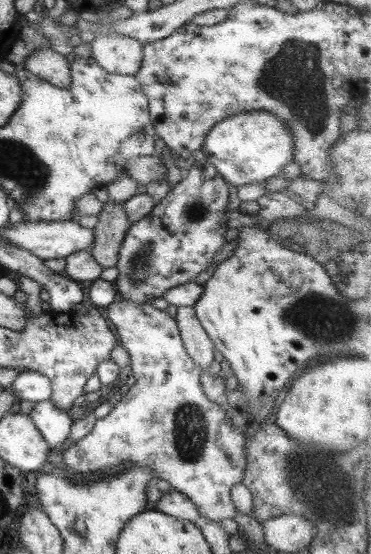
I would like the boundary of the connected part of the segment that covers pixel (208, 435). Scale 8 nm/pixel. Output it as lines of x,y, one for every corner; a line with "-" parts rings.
117,298
107,306
106,318
116,330
117,342
128,352
130,373
135,381
109,414
96,420
88,434
64,449
62,454
50,451
46,458
46,469
60,470
60,474
62,470
109,474
130,465
148,467
154,478
166,480
170,488
188,497
196,505
200,519
220,524
223,518
234,518
237,510
230,500
230,488
242,482
242,473
246,469
243,452
246,433
228,427
224,410
204,396
199,381
202,370
184,352
176,321
166,312
152,307
150,302
138,305
122,298

